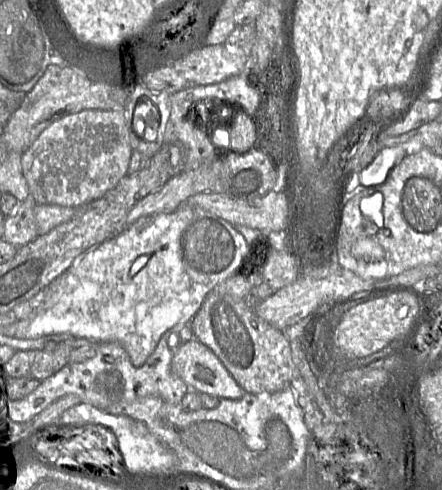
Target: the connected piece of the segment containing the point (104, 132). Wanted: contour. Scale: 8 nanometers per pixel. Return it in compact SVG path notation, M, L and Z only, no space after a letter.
M87 109L51 123L22 155L22 171L36 204L82 208L129 173L132 154L125 109Z

